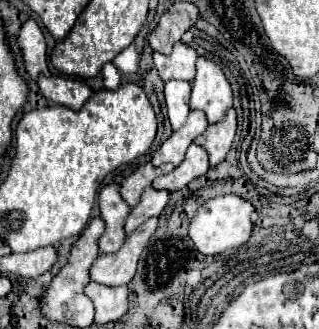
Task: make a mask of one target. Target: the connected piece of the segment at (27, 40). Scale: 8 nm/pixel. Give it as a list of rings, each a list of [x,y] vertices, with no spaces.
[[[33,19],[23,23],[23,27],[19,31],[19,45],[23,51],[27,73],[33,79],[39,79],[39,75],[51,75],[49,65],[47,65],[45,37],[43,37],[41,27]]]

